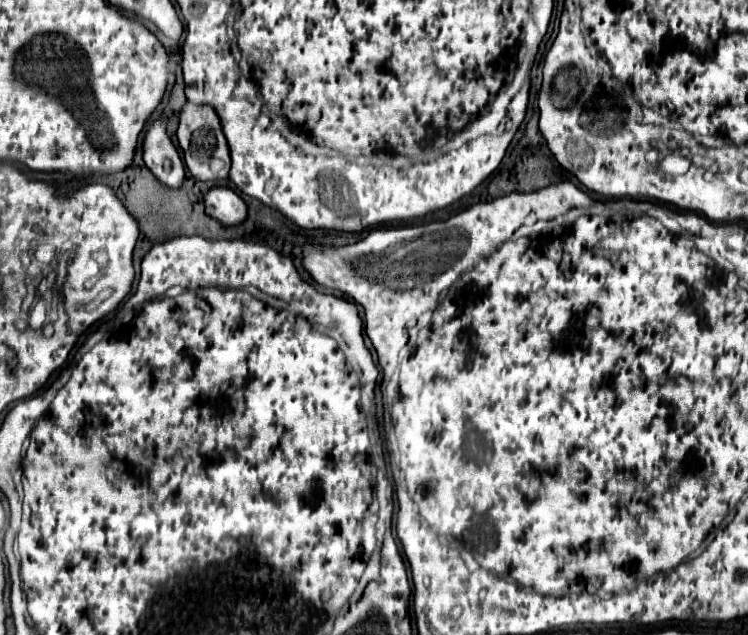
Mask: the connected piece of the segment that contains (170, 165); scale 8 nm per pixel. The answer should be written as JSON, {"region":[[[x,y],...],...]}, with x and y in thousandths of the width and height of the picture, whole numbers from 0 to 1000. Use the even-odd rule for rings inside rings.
{"region":[[[209,189],[193,217],[193,255],[201,271],[225,296],[241,296],[246,287],[246,258],[238,236],[222,211],[222,192]]]}

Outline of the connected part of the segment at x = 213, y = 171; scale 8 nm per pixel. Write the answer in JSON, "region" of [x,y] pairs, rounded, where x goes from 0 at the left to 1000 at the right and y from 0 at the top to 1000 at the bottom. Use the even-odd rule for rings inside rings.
{"region":[[[249,164],[241,180],[241,202],[238,202],[238,227],[246,239],[246,252],[257,277],[267,287],[289,287],[289,283],[302,283],[305,268],[307,268],[307,243],[305,243],[305,227],[297,211],[294,189],[289,176],[283,176],[281,167],[262,167],[262,164]]]}

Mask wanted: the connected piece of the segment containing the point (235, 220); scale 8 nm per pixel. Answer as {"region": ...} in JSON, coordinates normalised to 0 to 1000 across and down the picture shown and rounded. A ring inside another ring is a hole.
{"region":[[[294,293],[281,296],[273,306],[273,321],[275,321],[275,337],[289,343],[299,356],[318,356],[332,340],[326,315],[307,296],[294,296]]]}

